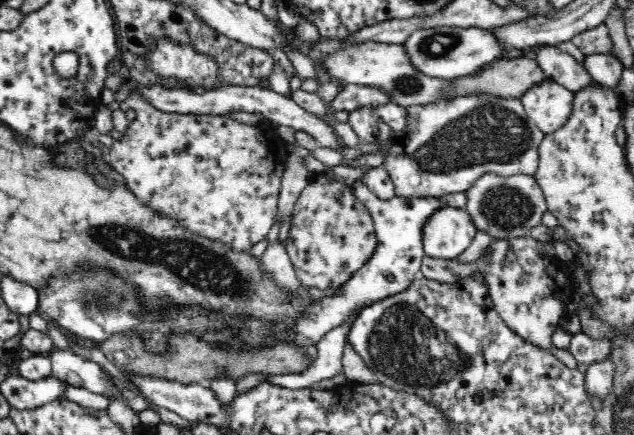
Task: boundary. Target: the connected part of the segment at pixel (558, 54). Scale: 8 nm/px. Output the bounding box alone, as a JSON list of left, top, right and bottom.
[535,45,601,94]

